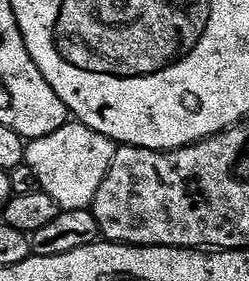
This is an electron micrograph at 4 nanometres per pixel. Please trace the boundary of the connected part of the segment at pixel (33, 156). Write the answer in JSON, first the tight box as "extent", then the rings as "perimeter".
{"extent":[23,120,117,210],"perimeter":[[[68,120],[61,128],[49,132],[45,136],[30,139],[23,148],[23,163],[33,168],[33,176],[37,176],[40,190],[44,190],[59,205],[60,210],[88,209],[97,196],[97,188],[101,188],[101,180],[105,180],[105,172],[109,172],[109,160],[113,160],[113,152],[117,143],[109,136],[89,128],[78,120]]]}

